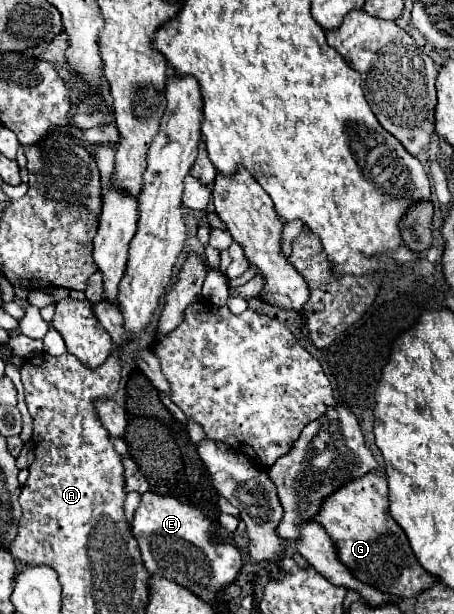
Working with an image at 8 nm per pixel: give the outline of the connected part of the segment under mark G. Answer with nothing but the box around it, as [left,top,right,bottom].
[317,472,437,598]

